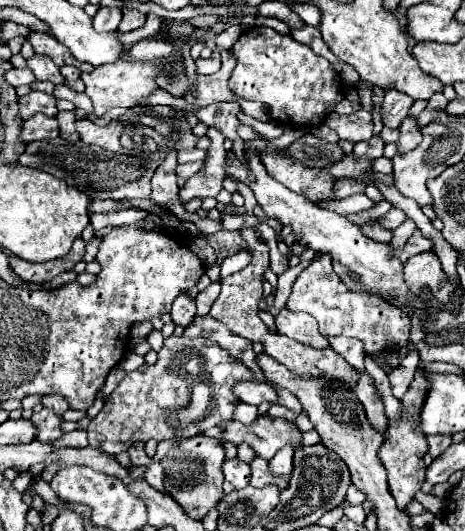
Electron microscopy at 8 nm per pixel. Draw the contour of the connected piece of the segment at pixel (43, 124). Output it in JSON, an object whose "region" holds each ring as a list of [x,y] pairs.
{"region":[[[33,115],[31,119],[23,121],[23,131],[21,131],[21,141],[25,145],[33,143],[33,141],[45,141],[45,139],[53,139],[59,135],[59,127],[57,127],[57,119],[55,117],[47,117],[47,115]]]}

